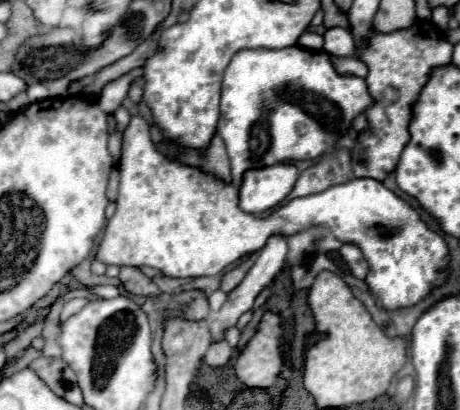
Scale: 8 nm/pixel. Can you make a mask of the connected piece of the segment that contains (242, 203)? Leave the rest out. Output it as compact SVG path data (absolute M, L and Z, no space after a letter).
M275 164L245 172L239 188L239 208L249 214L263 214L279 206L293 190L297 178L299 170L293 164Z

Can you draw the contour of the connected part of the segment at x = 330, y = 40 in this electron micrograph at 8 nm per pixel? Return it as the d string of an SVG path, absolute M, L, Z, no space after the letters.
M331 28L325 32L325 52L329 52L331 56L337 58L347 58L347 56L355 56L357 48L355 48L355 40L353 34L345 28Z

